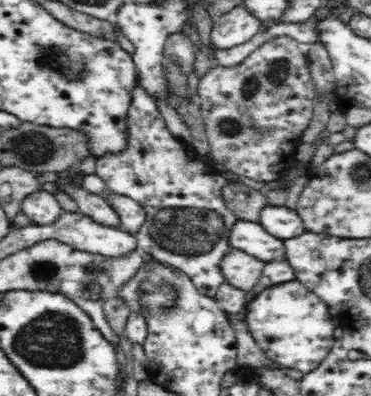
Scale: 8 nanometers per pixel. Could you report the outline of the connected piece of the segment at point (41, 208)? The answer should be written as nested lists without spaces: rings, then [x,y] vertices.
[[[48,191],[32,192],[21,202],[20,216],[27,216],[27,219],[30,218],[35,225],[53,224],[65,213],[55,199],[55,193]]]

